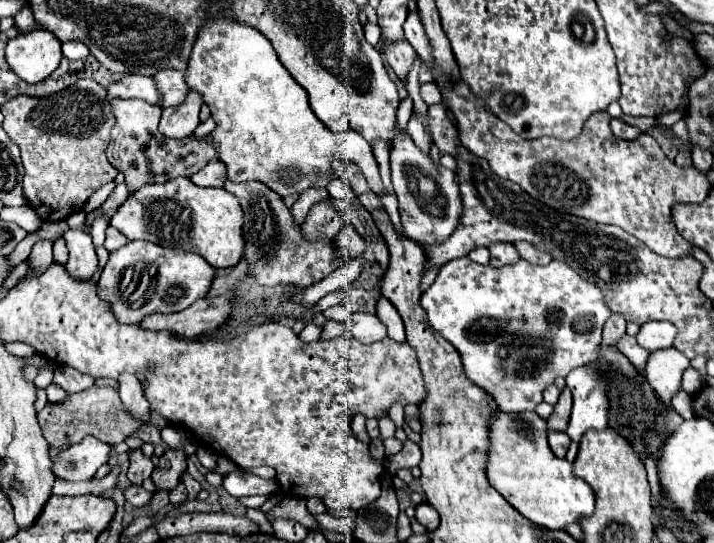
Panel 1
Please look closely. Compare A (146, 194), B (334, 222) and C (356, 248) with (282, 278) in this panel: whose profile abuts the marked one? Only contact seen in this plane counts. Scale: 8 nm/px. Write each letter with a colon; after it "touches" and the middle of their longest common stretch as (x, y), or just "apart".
A: touches (243, 218)
B: touches (313, 239)
C: touches (339, 250)

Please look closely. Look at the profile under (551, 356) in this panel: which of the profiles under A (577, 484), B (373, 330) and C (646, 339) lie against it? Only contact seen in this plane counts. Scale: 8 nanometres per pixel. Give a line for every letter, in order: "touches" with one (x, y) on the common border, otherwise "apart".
A: touches (518, 413)
B: apart
C: apart

